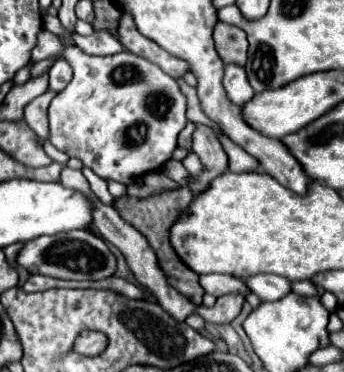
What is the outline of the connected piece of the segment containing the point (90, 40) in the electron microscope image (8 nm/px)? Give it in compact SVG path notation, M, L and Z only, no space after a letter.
M104 30L94 32L92 36L82 37L78 34L72 34L76 46L80 46L86 54L96 54L96 56L106 56L106 54L116 54L122 52L122 44L118 42L116 36L104 34Z

